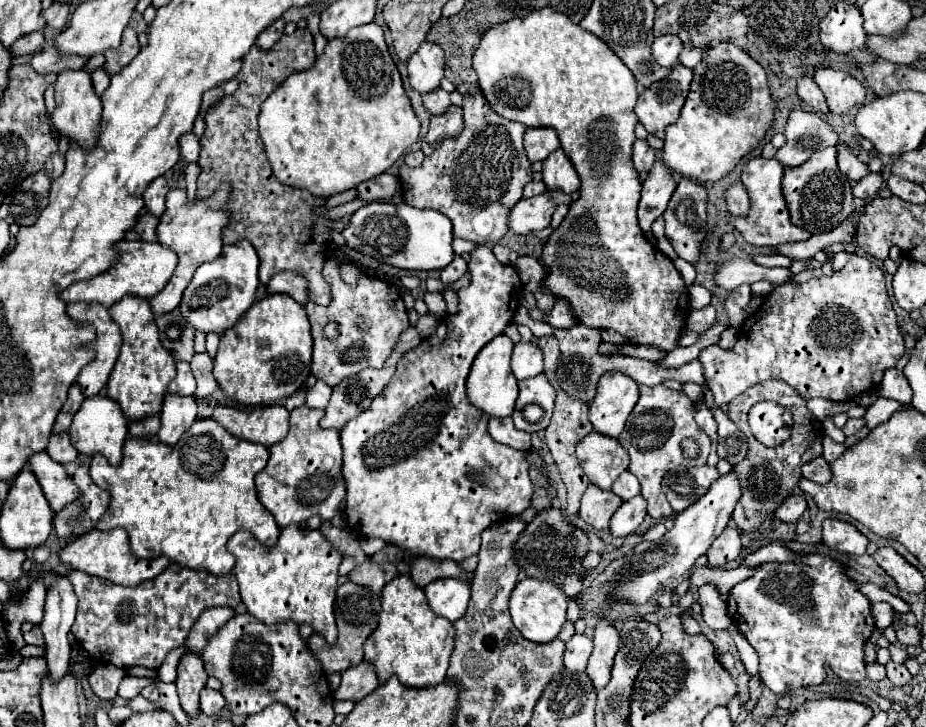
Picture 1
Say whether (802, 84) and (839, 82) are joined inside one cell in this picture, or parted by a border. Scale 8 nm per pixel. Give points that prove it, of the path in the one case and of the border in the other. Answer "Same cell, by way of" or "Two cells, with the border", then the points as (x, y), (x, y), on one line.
Two cells, with the border (812, 76), (814, 82), (821, 88), (822, 94), (825, 96), (827, 105), (829, 106), (830, 112)

